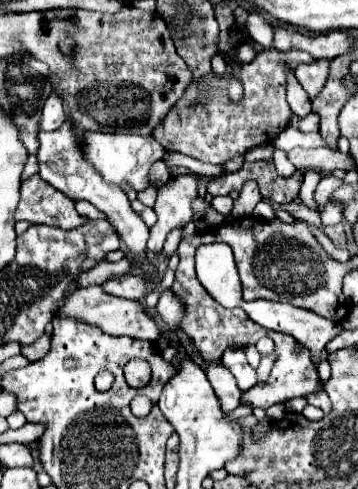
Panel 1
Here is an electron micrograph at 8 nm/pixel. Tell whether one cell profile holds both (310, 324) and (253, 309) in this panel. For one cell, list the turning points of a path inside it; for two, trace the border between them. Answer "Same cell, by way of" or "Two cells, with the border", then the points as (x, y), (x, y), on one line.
Same cell, by way of (307, 326), (285, 320)

